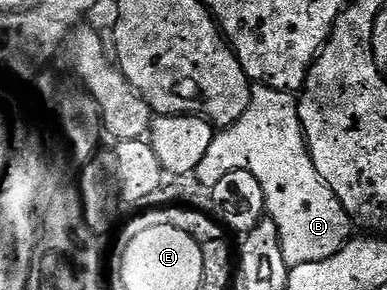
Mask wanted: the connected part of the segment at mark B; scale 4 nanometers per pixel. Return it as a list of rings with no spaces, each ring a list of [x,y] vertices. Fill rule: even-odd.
[[[255,85],[250,92],[250,104],[244,116],[236,120],[236,124],[219,129],[212,140],[212,148],[204,160],[200,160],[196,171],[196,178],[212,188],[220,180],[224,180],[227,170],[235,169],[234,158],[266,158],[266,163],[260,169],[262,187],[266,193],[268,216],[277,224],[281,234],[282,251],[286,263],[293,267],[300,264],[312,264],[320,260],[328,260],[328,256],[336,256],[346,247],[352,237],[352,223],[346,215],[342,202],[332,192],[332,188],[316,172],[316,164],[310,155],[310,148],[306,145],[306,133],[302,131],[302,121],[298,115],[299,99],[289,90],[277,90],[271,86]]]

